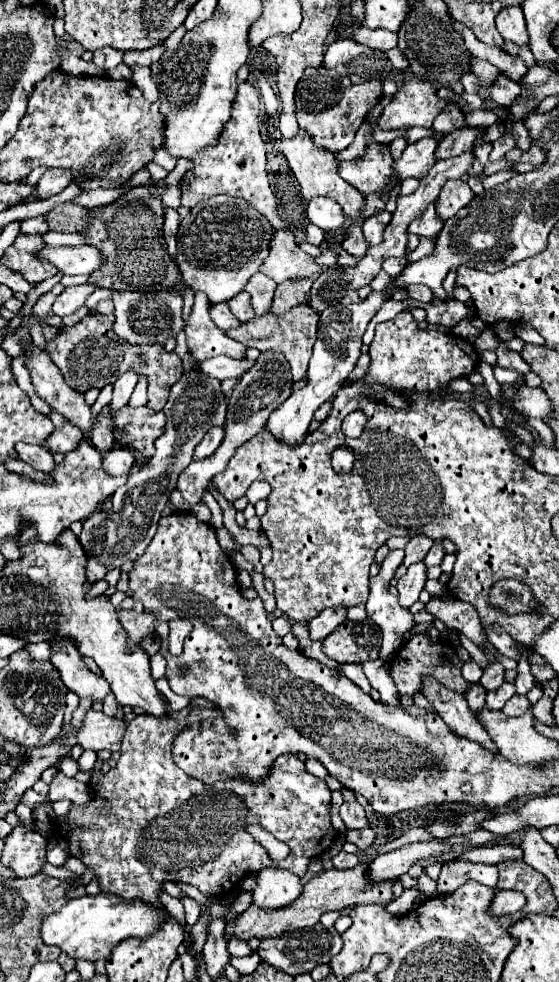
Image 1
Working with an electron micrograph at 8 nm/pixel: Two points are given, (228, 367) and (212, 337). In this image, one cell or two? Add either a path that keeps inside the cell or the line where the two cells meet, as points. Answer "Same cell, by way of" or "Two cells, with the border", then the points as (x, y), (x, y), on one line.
Two cells, with the border (195, 360), (204, 362), (208, 359), (211, 359), (212, 357), (217, 357), (220, 355), (225, 355), (239, 360), (245, 358)

